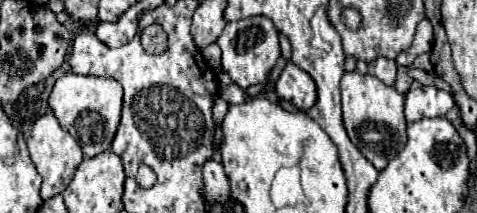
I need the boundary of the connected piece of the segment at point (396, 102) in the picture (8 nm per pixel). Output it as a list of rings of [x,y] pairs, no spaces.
[[[358,71],[344,73],[342,77],[342,121],[348,137],[360,149],[360,153],[374,163],[380,171],[388,161],[406,145],[406,121],[404,121],[404,95],[394,87],[384,85],[374,75],[360,75]]]

